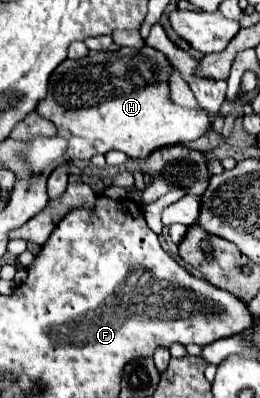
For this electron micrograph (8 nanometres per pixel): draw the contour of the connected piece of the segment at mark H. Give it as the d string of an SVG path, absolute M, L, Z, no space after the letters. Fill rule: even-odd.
M144 45L142 49L116 49L116 51L98 51L90 53L82 59L66 59L50 77L48 95L38 103L36 111L50 119L58 127L58 135L68 141L68 159L90 159L96 153L108 153L110 149L122 151L128 157L148 157L152 151L166 147L188 143L200 139L216 121L216 117L226 117L238 111L244 105L244 91L238 91L234 101L224 101L218 115L210 115L206 109L186 109L176 105L170 97L170 59L156 51L154 47Z

